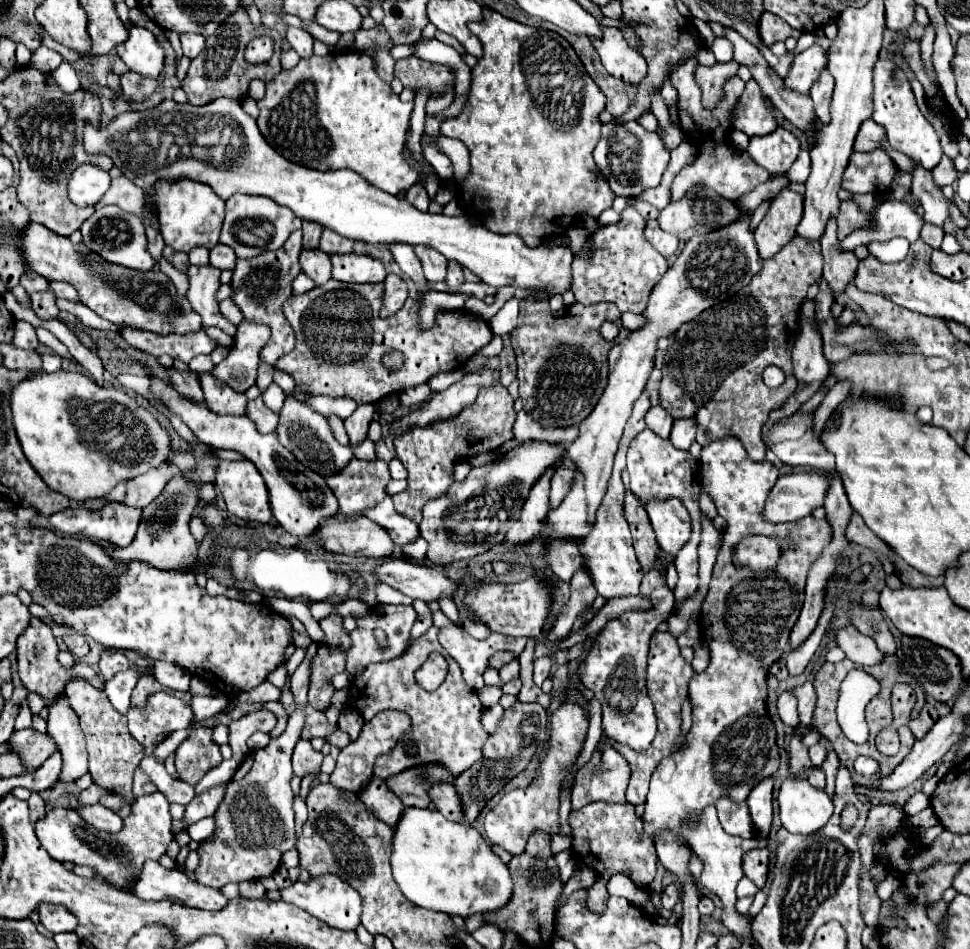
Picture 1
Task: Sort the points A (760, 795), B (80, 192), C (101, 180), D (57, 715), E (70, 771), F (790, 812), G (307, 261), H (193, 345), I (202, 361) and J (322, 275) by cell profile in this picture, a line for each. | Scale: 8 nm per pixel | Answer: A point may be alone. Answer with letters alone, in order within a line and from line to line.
A
B C
D E
F
G J
H
I

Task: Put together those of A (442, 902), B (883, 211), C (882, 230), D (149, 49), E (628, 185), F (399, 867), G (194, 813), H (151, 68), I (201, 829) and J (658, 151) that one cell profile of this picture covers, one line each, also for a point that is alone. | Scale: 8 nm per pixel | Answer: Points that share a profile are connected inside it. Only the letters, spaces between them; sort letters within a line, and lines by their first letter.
A F
B C
D H
E J
G
I

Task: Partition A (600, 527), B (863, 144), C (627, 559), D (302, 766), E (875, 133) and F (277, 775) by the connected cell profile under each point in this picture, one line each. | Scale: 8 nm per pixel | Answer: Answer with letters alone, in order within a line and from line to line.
A C
B E
D
F

